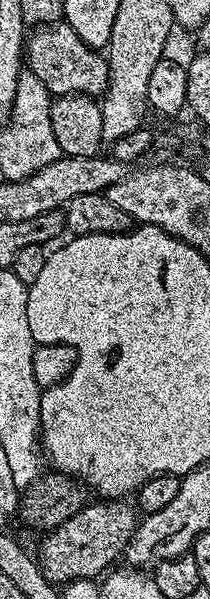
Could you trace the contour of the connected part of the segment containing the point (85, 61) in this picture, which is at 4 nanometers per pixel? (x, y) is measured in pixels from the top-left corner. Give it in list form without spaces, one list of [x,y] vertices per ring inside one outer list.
[[[58,20],[54,24],[46,24],[35,28],[28,37],[28,69],[35,77],[44,83],[44,87],[51,95],[85,94],[93,99],[98,99],[105,94],[106,84],[110,82],[109,60],[99,50],[89,48],[76,31],[66,24],[65,20]]]

